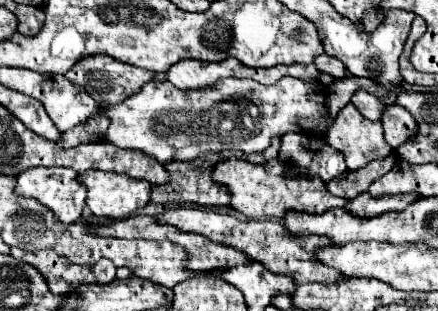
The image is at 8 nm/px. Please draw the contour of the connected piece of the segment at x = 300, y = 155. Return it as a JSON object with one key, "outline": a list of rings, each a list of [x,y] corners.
{"outline":[[[288,132],[282,136],[282,148],[278,156],[282,156],[282,160],[292,158],[294,164],[302,168],[302,172],[316,174],[324,182],[330,182],[332,178],[346,172],[344,156],[326,146],[324,136],[318,138],[302,132]]]}

